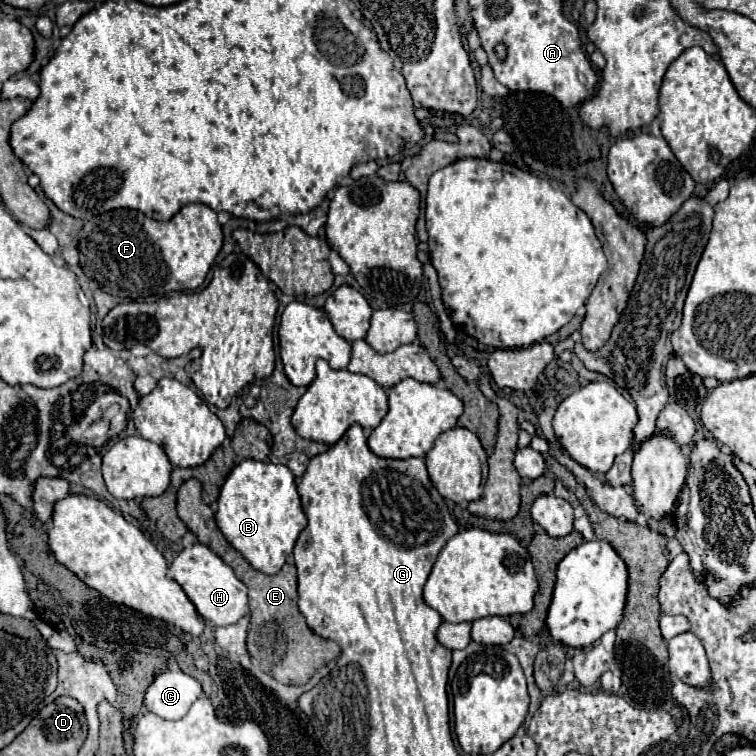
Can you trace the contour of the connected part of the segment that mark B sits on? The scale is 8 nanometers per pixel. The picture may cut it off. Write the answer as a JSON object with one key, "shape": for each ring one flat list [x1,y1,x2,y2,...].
{"shape":[[246,459,232,469,220,489,216,511,218,529,254,569,266,575,274,575,282,569,306,521,294,475,286,465]]}

